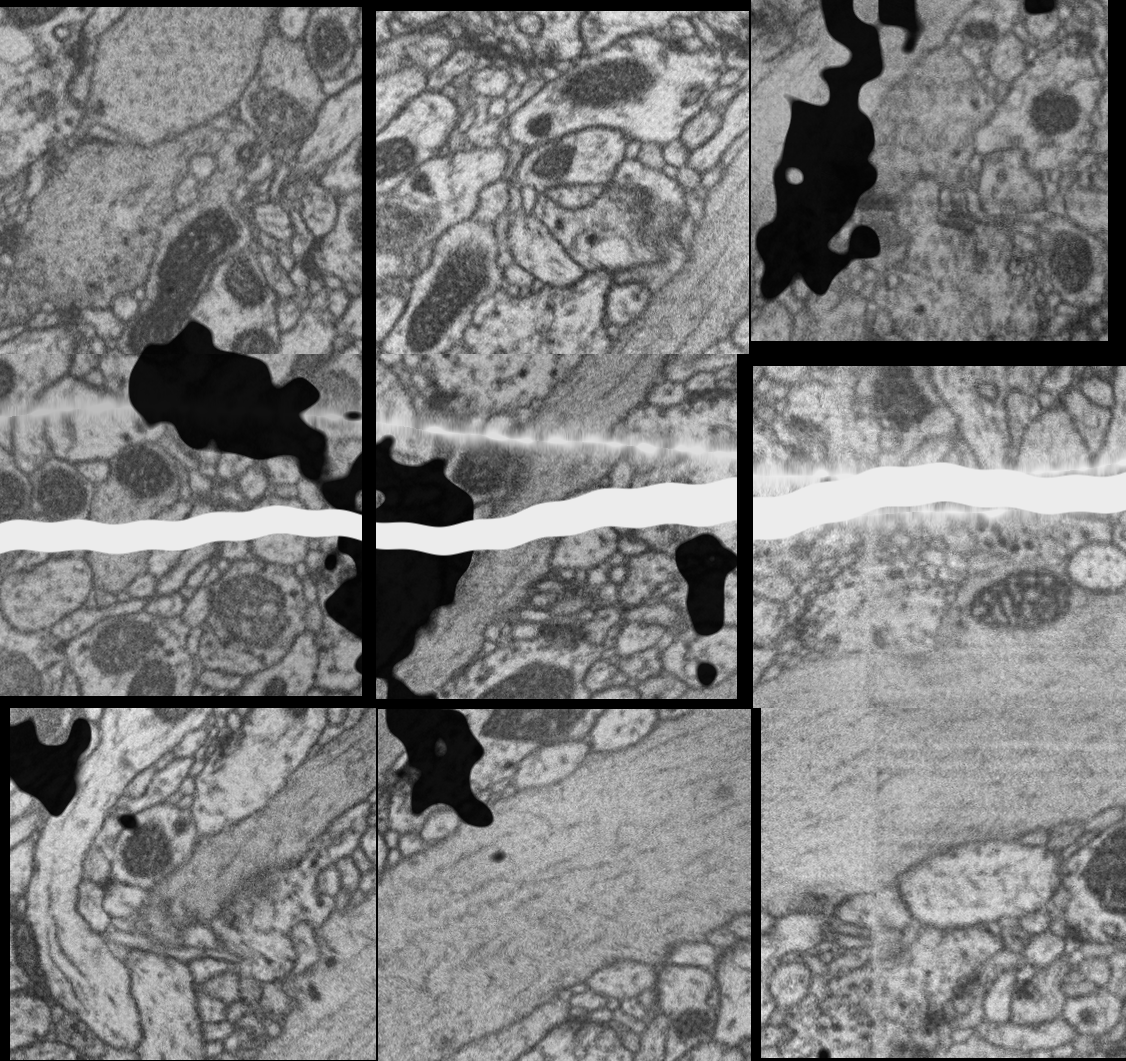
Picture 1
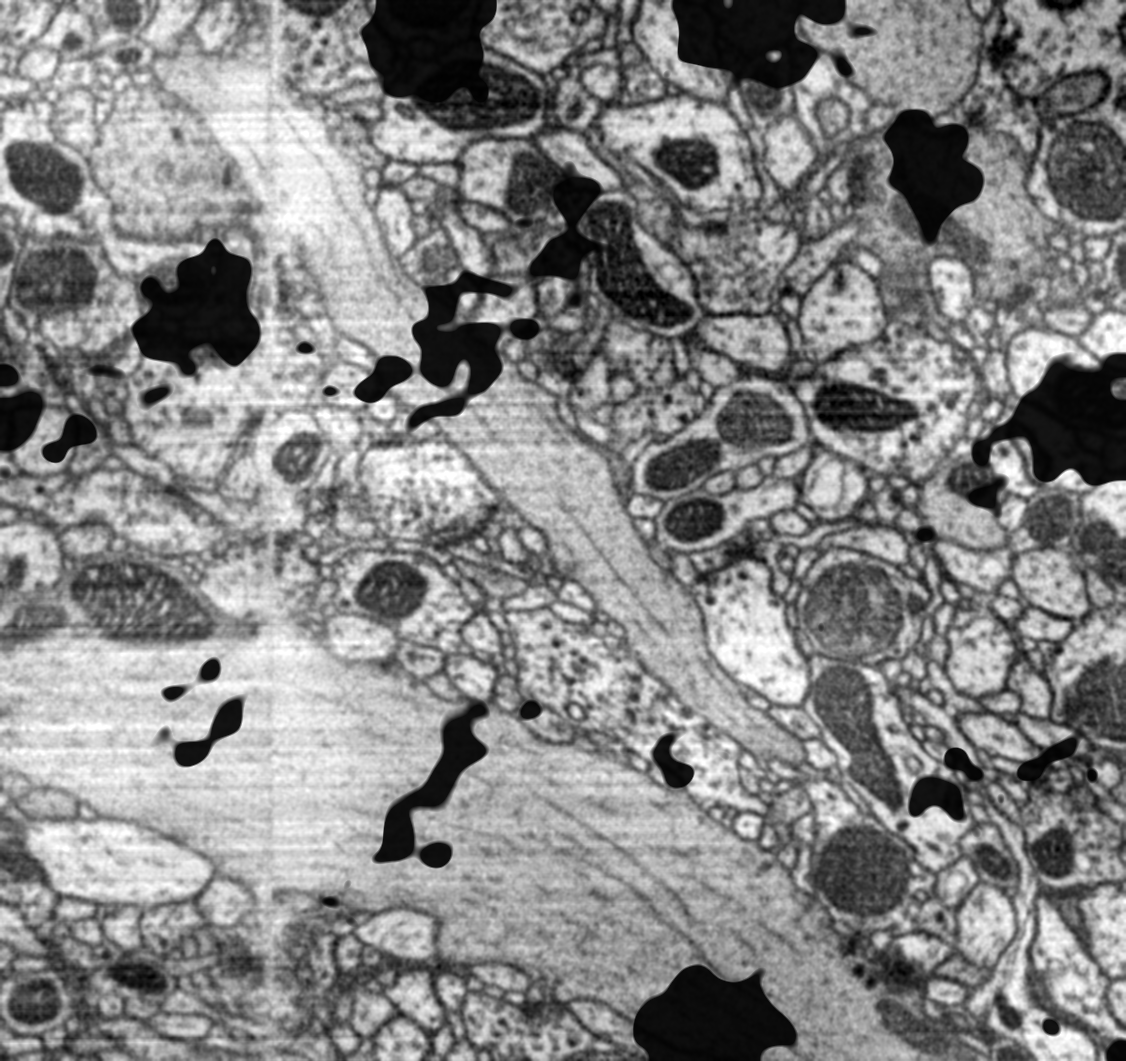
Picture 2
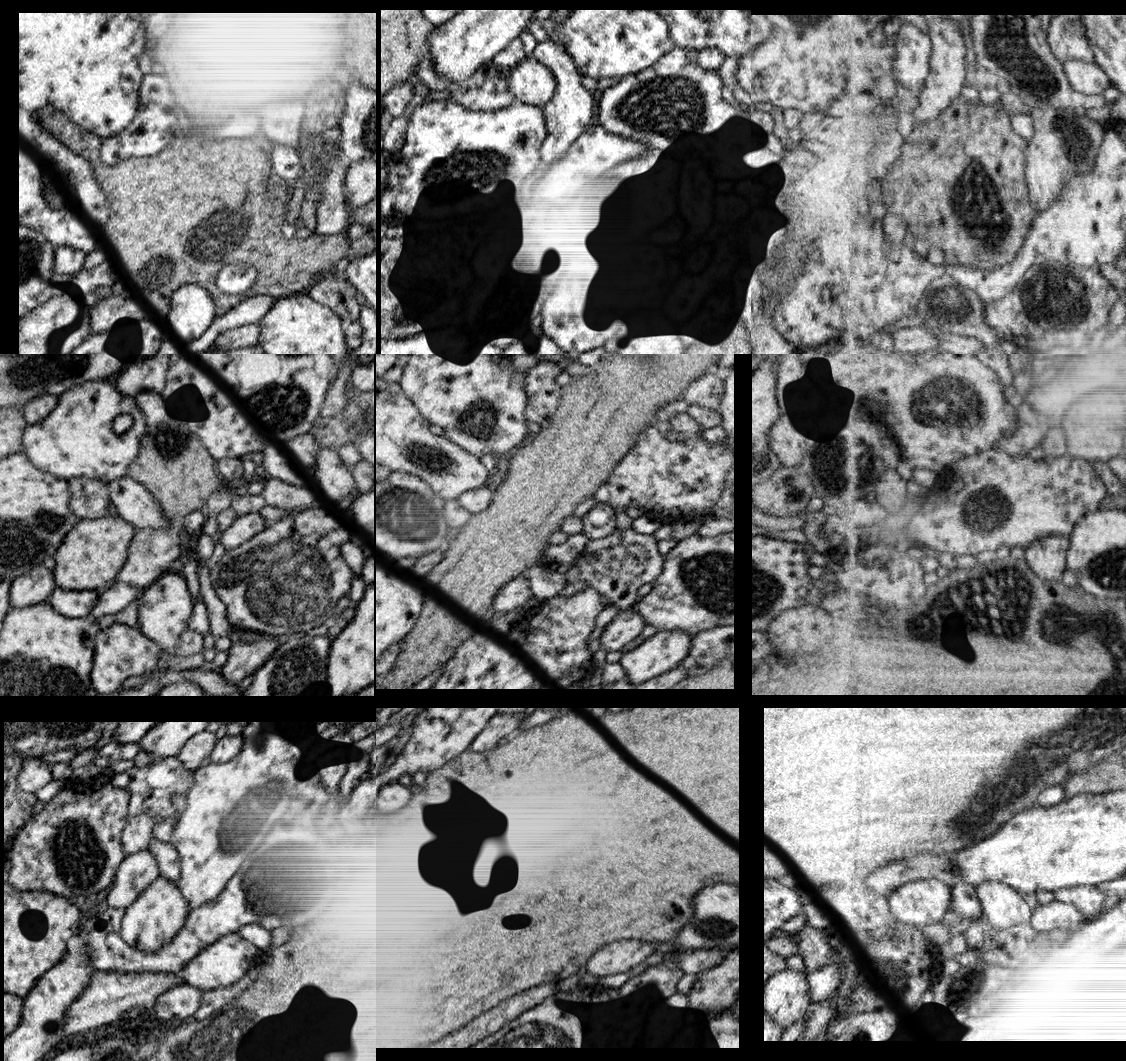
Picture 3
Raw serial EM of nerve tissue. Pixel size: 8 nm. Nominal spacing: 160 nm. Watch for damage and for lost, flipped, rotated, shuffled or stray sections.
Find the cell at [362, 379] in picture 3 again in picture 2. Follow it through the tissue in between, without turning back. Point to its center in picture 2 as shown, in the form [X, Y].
[716, 369]

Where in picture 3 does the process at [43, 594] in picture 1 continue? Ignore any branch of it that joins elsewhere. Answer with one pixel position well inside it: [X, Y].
[92, 552]

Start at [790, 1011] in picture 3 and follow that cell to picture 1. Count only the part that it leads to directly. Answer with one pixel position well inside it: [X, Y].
[787, 985]

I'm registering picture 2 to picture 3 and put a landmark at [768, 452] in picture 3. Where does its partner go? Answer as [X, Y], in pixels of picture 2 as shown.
[353, 460]

